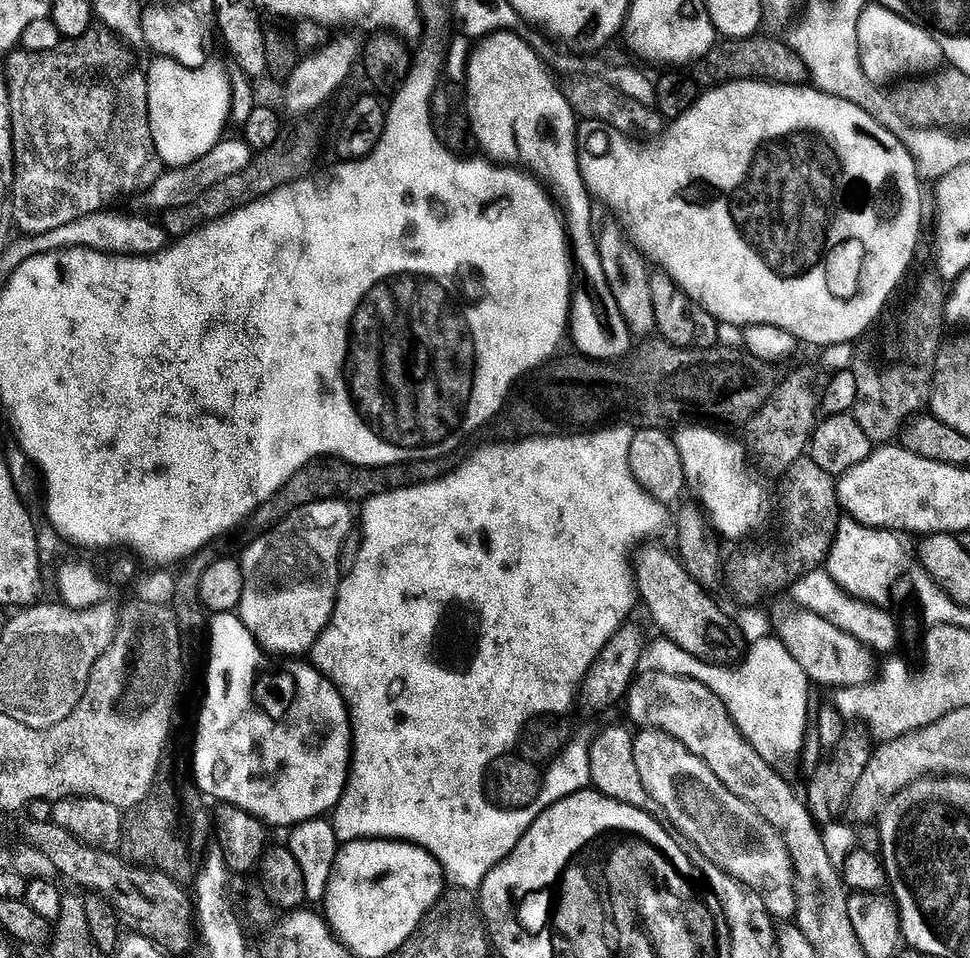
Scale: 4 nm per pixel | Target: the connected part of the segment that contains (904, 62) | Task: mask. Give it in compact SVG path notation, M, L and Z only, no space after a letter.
M879 2L869 3L862 13L858 40L866 78L879 86L892 86L905 78L920 78L935 73L945 63L939 39L927 27L883 8Z

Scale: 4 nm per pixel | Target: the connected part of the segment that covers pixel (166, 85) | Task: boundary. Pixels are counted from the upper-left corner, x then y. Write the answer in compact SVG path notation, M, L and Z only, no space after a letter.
M157 57L147 69L151 124L156 138L156 151L167 167L191 164L206 156L223 139L224 128L231 119L232 90L228 76L211 69L192 70L173 58Z

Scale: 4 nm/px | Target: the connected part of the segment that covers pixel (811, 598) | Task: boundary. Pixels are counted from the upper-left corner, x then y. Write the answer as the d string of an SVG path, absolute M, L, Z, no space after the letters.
M827 569L809 572L797 581L795 588L794 598L798 606L812 610L828 619L840 630L858 639L873 653L888 652L884 654L892 654L899 649L897 647L900 644L900 626L895 618L888 613L888 610L879 605L868 604L851 597L834 582Z

